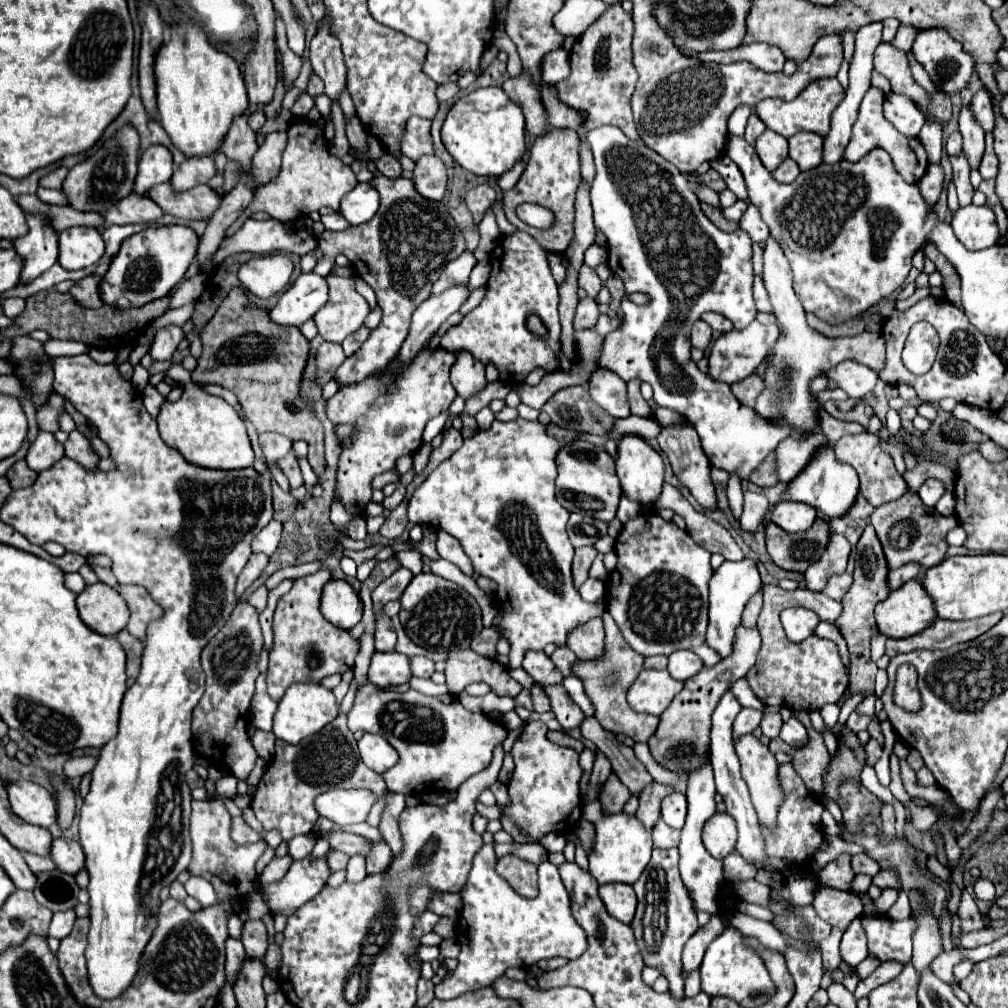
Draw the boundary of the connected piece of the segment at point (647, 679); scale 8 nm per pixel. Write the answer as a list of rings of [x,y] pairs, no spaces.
[[[643,669],[637,681],[631,685],[627,701],[635,711],[649,711],[651,715],[661,715],[681,689],[683,683],[675,681],[669,671]]]

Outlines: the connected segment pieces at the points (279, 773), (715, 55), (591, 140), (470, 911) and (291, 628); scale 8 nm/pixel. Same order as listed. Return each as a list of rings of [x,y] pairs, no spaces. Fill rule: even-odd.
[[[339,715],[331,721],[323,731],[303,739],[297,745],[289,745],[281,739],[275,743],[275,753],[267,763],[267,769],[261,777],[257,793],[251,801],[251,809],[263,825],[259,833],[265,837],[267,831],[277,829],[283,841],[291,841],[295,835],[311,833],[319,813],[313,807],[317,795],[333,789],[333,787],[365,787],[371,789],[377,797],[385,793],[385,781],[379,773],[371,771],[359,757],[357,741],[347,727],[347,717]]]
[[[749,43],[749,45],[741,45],[737,49],[731,51],[703,51],[703,53],[687,53],[685,55],[691,57],[699,57],[701,61],[707,63],[735,63],[735,61],[749,61],[751,65],[755,65],[761,71],[767,73],[777,73],[783,69],[785,65],[785,57],[781,53],[781,49],[775,49],[771,45],[763,45],[763,43]]]
[[[611,125],[599,127],[587,133],[587,143],[595,157],[595,181],[591,185],[591,205],[595,227],[607,239],[607,265],[621,277],[625,285],[623,297],[623,325],[605,335],[603,355],[599,367],[607,367],[617,373],[623,381],[641,379],[653,387],[655,403],[675,409],[685,415],[697,429],[701,437],[701,447],[709,457],[711,465],[725,469],[731,475],[737,475],[741,481],[747,481],[751,473],[761,465],[761,461],[787,437],[795,433],[793,425],[787,421],[775,423],[767,417],[759,417],[751,407],[739,405],[731,389],[725,383],[713,381],[707,373],[701,373],[691,359],[689,333],[691,325],[699,321],[701,313],[715,311],[725,315],[735,329],[745,329],[757,315],[757,307],[751,295],[753,285],[753,267],[751,267],[751,239],[743,229],[733,233],[723,233],[717,229],[701,211],[699,199],[685,179],[685,175],[671,165],[661,155],[653,153],[641,141],[631,141],[621,129]],[[635,291],[645,291],[651,297],[651,303],[639,307],[627,299]]]
[[[483,845],[473,857],[467,885],[459,893],[463,901],[457,927],[457,941],[461,943],[459,965],[449,979],[435,985],[437,999],[453,999],[461,993],[489,987],[509,967],[525,969],[549,957],[579,957],[587,947],[585,933],[571,915],[569,895],[561,883],[558,867],[548,860],[540,863],[537,899],[525,899],[503,877],[497,877],[495,861],[493,845]]]
[[[328,569],[301,577],[293,583],[293,589],[277,601],[273,633],[275,645],[269,653],[269,675],[267,691],[273,701],[281,701],[291,683],[321,683],[327,675],[345,673],[353,669],[355,655],[359,651],[359,641],[349,637],[347,631],[333,627],[319,611],[319,597],[332,578]]]

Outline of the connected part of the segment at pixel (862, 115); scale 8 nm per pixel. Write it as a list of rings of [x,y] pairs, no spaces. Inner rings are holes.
[[[875,87],[865,93],[865,99],[859,107],[859,117],[853,125],[853,135],[851,135],[851,141],[845,149],[845,159],[847,161],[859,161],[861,157],[865,157],[871,149],[879,147],[879,149],[885,149],[889,155],[891,155],[891,161],[893,161],[893,167],[895,171],[905,177],[907,183],[917,183],[921,179],[921,175],[927,171],[927,155],[925,155],[925,149],[923,145],[917,141],[917,137],[905,137],[901,135],[885,117],[883,117],[883,104],[885,101],[884,93]]]

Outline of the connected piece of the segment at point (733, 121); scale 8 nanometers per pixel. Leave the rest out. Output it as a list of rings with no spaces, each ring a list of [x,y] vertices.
[[[739,105],[733,111],[733,115],[729,117],[729,133],[731,135],[739,135],[741,137],[745,133],[745,123],[747,123],[751,111],[753,111],[753,107],[749,107],[749,105]]]

